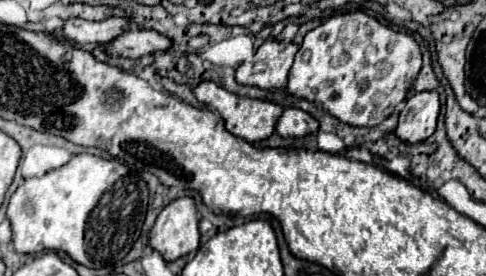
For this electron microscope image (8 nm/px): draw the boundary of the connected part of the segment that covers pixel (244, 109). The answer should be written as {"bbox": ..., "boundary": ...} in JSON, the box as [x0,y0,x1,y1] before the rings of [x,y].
{"bbox":[192,80,282,142],"boundary":[[[204,80],[200,84],[196,84],[192,88],[194,96],[198,98],[198,102],[206,104],[206,106],[212,106],[224,120],[226,120],[226,130],[234,132],[236,136],[242,136],[244,140],[250,140],[250,142],[260,142],[264,138],[268,138],[272,132],[274,132],[274,126],[276,126],[276,120],[278,116],[282,114],[282,106],[280,104],[274,104],[274,102],[268,102],[268,100],[254,100],[254,98],[242,98],[238,94],[232,94],[228,92],[226,88],[218,86],[216,82],[212,80]]]}

